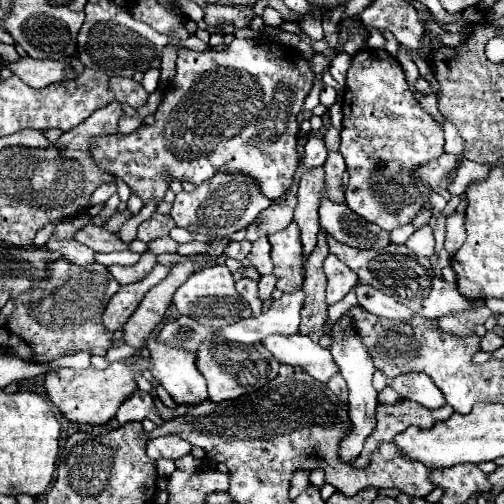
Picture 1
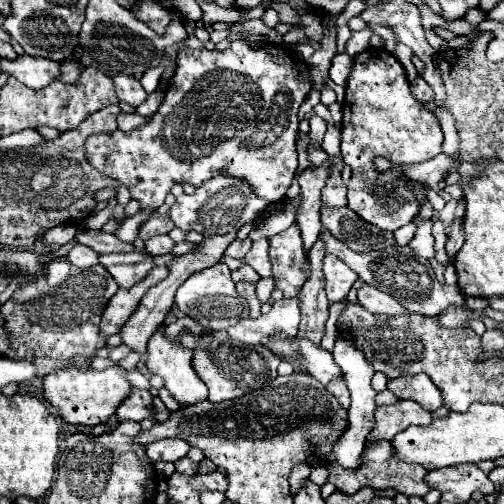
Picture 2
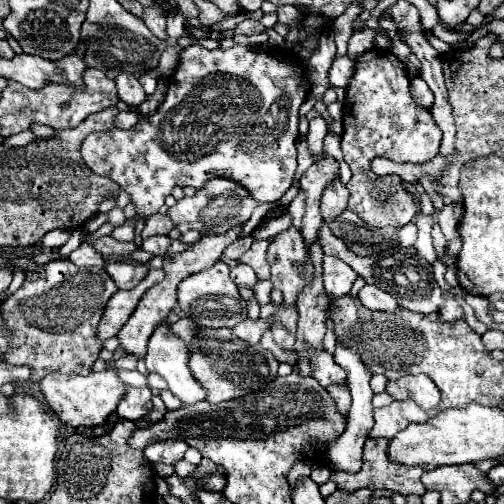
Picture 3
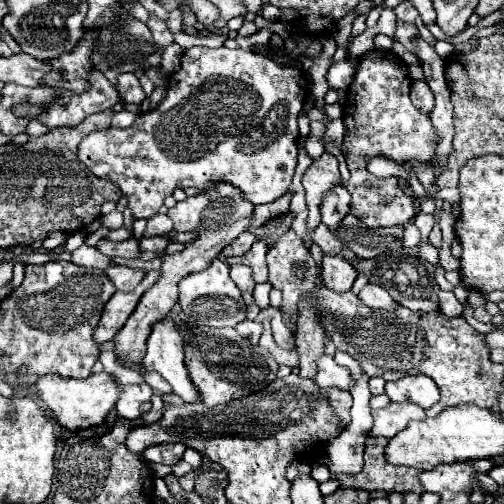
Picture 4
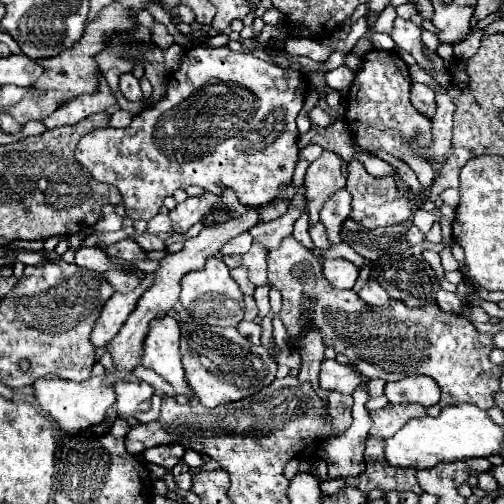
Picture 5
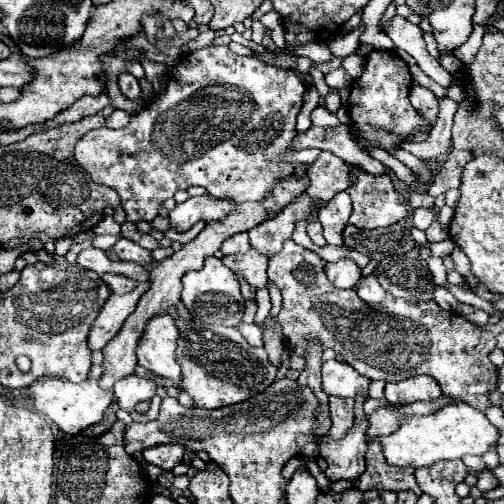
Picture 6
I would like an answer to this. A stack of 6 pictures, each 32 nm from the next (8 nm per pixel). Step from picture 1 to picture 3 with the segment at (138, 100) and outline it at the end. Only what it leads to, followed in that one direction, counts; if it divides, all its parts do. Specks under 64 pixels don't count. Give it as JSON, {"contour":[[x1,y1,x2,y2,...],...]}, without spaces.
{"contour":[[120,74,116,78,116,88,118,88,120,100,130,106,140,106,146,100,146,92,142,90,142,86,134,74]]}

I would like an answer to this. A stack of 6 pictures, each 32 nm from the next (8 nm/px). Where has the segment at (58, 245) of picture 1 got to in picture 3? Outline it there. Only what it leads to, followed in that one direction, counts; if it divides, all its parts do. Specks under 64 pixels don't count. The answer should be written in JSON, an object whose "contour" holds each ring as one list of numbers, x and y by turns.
{"contour":[[82,244,80,248,76,248,76,250,70,254,70,262,74,262,74,264,80,266,80,268,92,268,92,266,106,268,104,256,98,254,90,244]]}

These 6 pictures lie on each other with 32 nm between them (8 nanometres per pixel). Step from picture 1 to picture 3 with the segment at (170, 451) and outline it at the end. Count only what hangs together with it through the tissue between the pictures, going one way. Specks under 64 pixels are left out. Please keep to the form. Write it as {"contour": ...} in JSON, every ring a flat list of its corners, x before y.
{"contour":[[166,440,166,442,156,442,144,448,144,456,150,462,176,464,180,458,184,458,186,450,188,450,188,444,184,444,182,440]]}

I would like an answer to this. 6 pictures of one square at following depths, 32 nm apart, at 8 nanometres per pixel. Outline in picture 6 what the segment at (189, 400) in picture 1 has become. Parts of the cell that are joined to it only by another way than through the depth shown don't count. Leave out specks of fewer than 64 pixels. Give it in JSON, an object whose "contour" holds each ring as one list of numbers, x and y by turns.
{"contour":[[170,314,152,316,138,344,138,364,158,376,178,382,180,366,176,362,176,338,178,330]]}

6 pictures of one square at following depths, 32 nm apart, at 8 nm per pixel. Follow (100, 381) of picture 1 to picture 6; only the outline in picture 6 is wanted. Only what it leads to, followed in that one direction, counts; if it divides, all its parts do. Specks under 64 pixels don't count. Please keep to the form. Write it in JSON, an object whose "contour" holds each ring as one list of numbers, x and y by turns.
{"contour":[[40,378,30,384,26,396,32,400,36,412,48,416,64,434,72,434,72,436,76,436,80,430,92,424,98,424,104,418,104,410,114,400,114,394,102,390,98,386,98,380,86,380,74,384,64,378]]}

